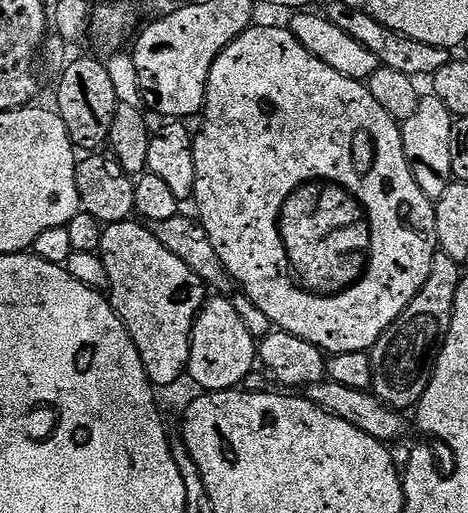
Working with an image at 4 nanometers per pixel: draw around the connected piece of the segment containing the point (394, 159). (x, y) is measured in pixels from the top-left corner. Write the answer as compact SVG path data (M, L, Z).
M254 24L246 29L236 40L230 42L215 59L210 69L209 81L206 83L203 116L200 118L200 121L202 120L201 130L196 130L193 139L195 191L192 200L197 201L198 214L196 213L196 216L199 218L201 228L204 229L206 236L209 238L211 246L214 247L219 259L222 260L226 272L239 286L240 292L248 296L251 303L255 303L259 310L263 311L263 315L267 315L267 319L270 320L273 327L276 327L280 332L295 335L299 339L317 346L322 351L328 351L330 354L364 353L372 350L373 344L379 339L379 335L383 335L383 331L387 331L387 327L391 327L391 323L395 323L395 319L408 307L411 299L415 299L415 295L423 287L423 283L427 283L427 275L431 275L431 263L433 257L439 251L437 232L435 231L435 205L430 197L423 195L419 183L415 183L415 175L411 175L407 155L403 155L401 125L394 121L391 115L387 115L387 111L383 111L383 107L379 107L379 103L375 103L375 95L371 95L368 84L364 81L347 79L347 75L339 75L339 71L327 67L327 63L323 63L323 59L315 59L315 55L311 55L311 51L307 51L307 47L303 47L303 43L299 43L299 39L295 39L292 28L276 29L273 25L256 25Z

